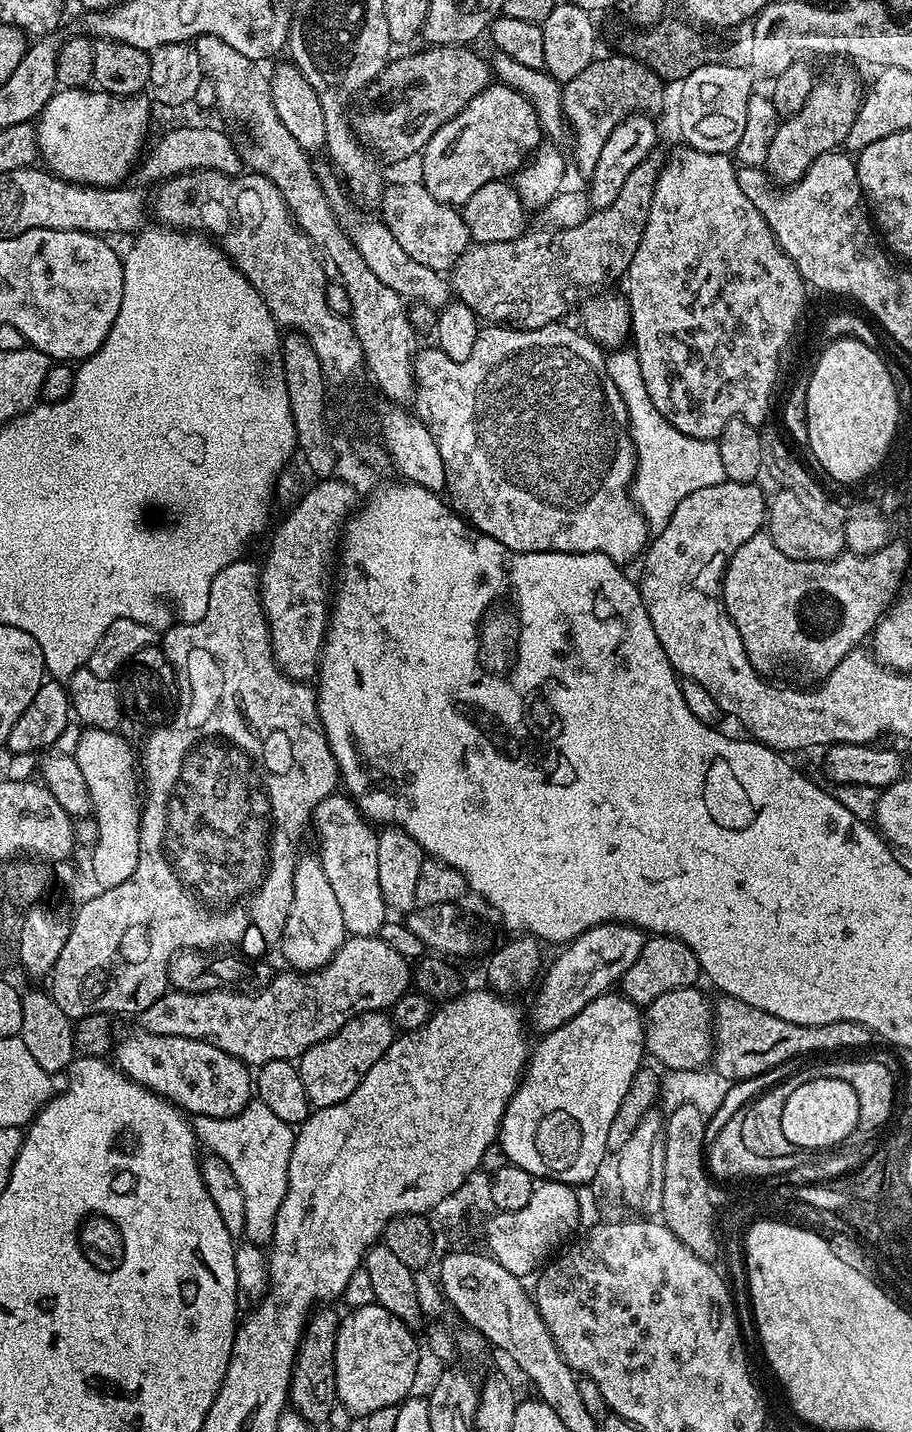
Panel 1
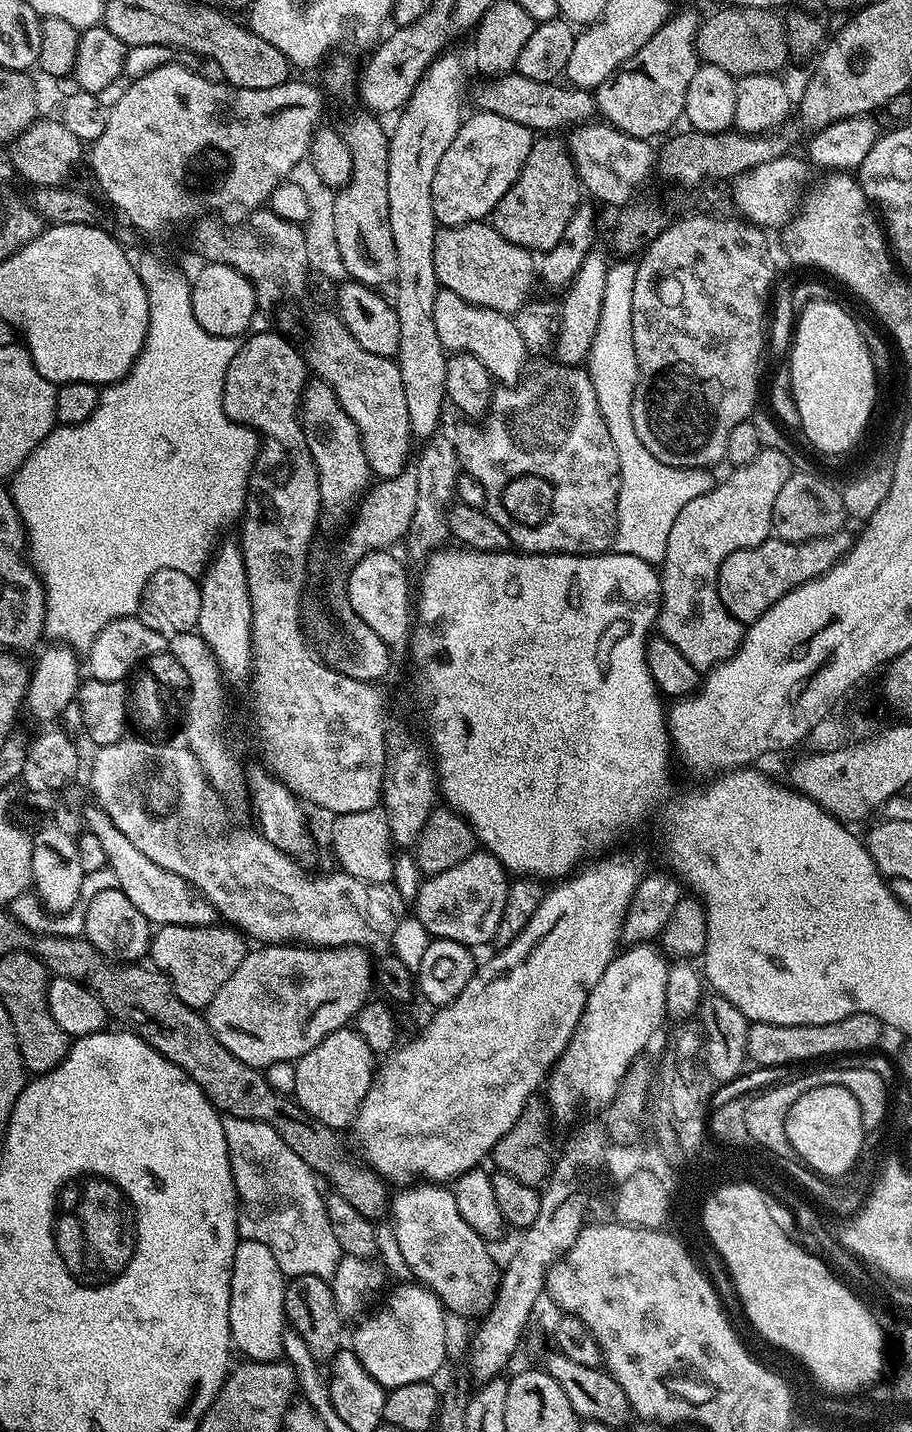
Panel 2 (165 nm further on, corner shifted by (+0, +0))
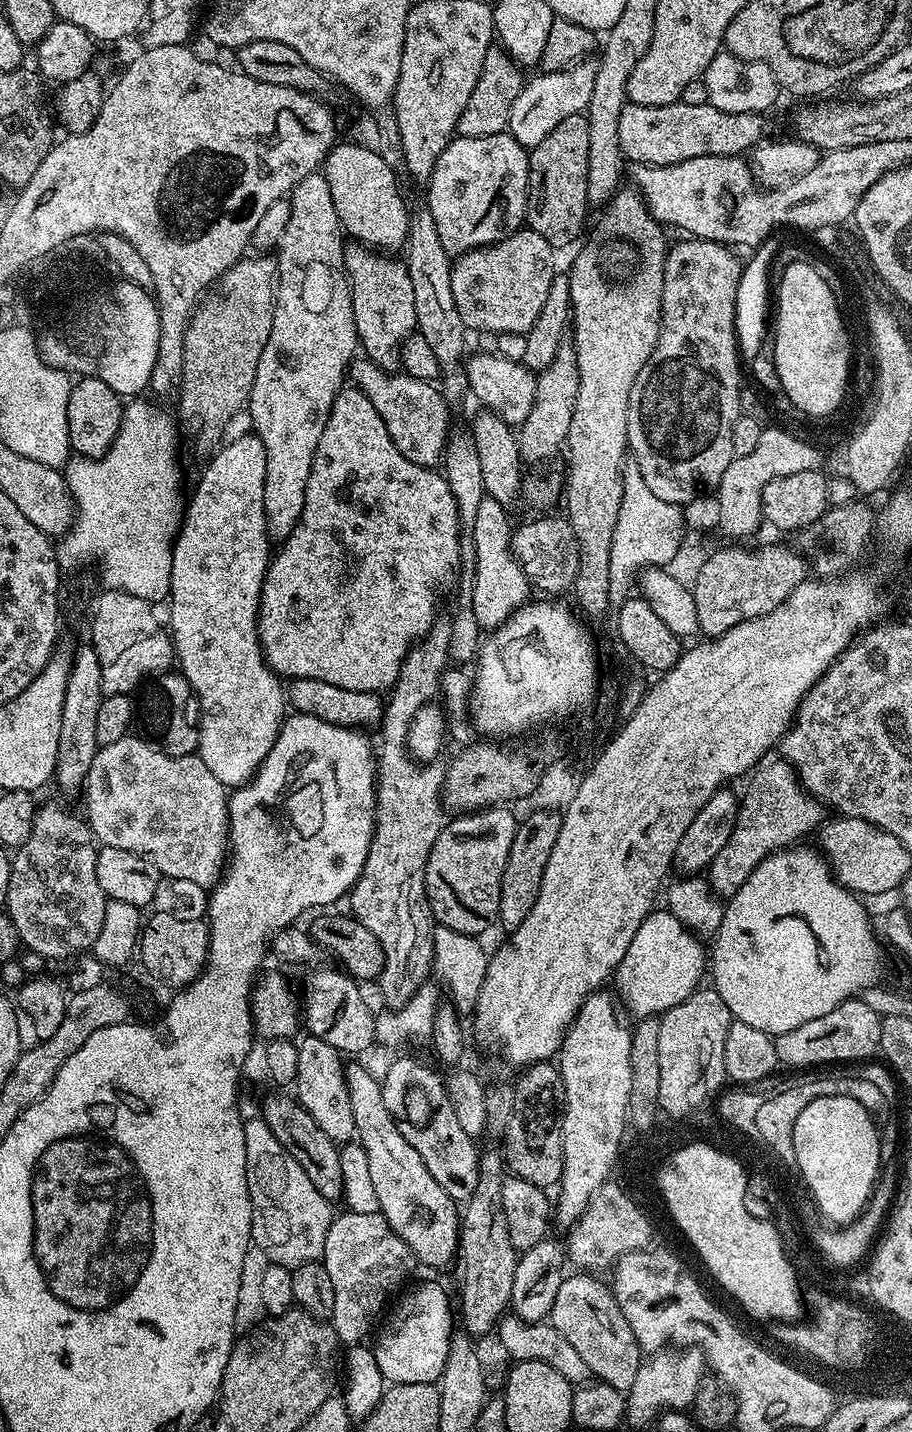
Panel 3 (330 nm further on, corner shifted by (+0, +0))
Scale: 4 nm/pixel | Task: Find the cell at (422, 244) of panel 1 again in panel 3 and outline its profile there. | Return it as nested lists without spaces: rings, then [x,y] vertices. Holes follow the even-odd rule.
[[[521,226],[511,232],[505,240],[489,244],[486,248],[475,248],[472,252],[463,252],[451,261],[450,289],[453,291],[454,304],[458,308],[466,329],[476,332],[520,332],[526,334],[534,326],[538,314],[542,314],[542,305],[550,286],[558,274],[556,268],[557,253],[534,229]]]

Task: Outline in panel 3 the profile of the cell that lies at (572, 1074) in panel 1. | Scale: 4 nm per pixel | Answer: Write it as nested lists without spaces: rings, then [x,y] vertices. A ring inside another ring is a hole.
[[[654,910],[642,922],[642,926],[638,926],[638,934],[634,934],[634,938],[630,941],[630,950],[626,950],[626,958],[622,958],[620,967],[614,973],[615,991],[618,993],[618,1000],[621,1005],[624,1004],[633,1012],[633,1017],[643,1018],[645,1016],[659,1017],[661,1014],[669,1012],[674,1006],[678,1006],[678,1002],[682,1002],[689,996],[690,993],[697,991],[701,987],[702,981],[706,976],[706,948],[702,945],[701,937],[697,936],[695,932],[690,931],[686,926],[682,926],[682,922],[678,922],[678,918],[674,918],[674,914],[670,914],[667,910]]]

